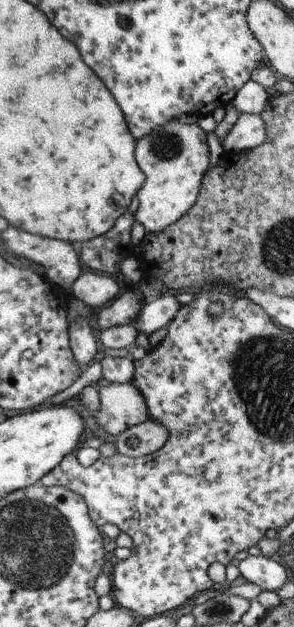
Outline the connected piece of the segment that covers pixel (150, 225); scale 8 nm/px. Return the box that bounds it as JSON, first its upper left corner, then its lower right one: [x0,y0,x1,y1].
[132,119,209,233]

